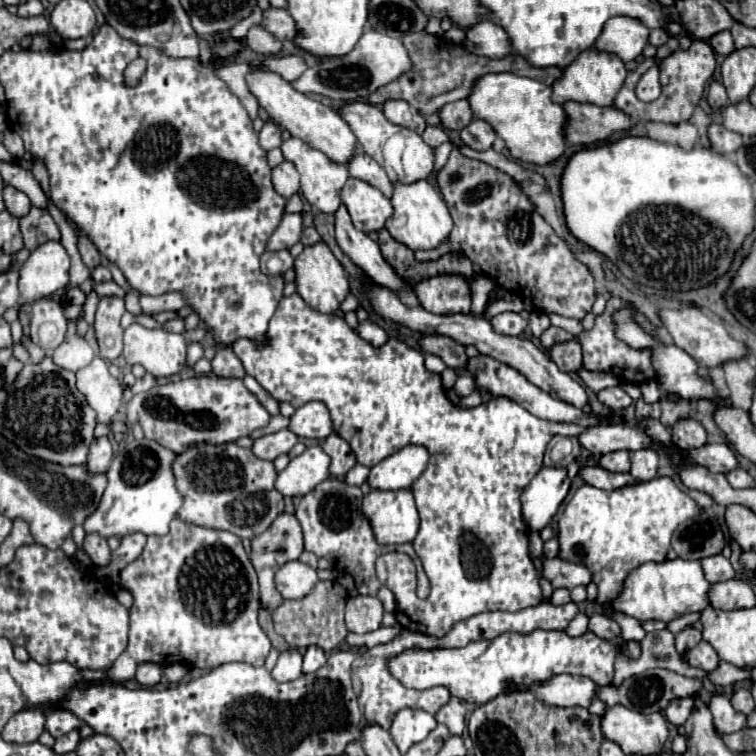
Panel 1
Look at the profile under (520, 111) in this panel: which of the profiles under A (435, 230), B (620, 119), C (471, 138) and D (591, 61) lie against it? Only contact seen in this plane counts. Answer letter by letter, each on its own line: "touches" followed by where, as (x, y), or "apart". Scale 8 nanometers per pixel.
A: apart
B: touches (566, 125)
C: touches (488, 124)
D: touches (553, 99)

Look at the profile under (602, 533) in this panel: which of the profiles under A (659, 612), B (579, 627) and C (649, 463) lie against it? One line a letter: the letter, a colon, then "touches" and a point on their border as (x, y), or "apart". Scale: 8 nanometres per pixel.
A: touches (630, 571)
B: apart
C: touches (648, 481)

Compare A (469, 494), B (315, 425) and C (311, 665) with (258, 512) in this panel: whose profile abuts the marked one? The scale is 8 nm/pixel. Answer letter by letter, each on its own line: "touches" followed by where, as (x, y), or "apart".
A: apart
B: apart
C: apart

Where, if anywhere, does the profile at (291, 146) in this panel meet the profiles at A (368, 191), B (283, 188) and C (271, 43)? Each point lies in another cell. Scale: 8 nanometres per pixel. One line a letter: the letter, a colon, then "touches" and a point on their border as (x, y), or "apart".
A: touches (340, 190)
B: touches (297, 171)
C: apart

